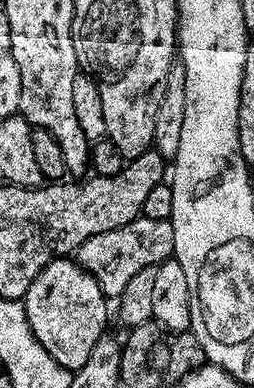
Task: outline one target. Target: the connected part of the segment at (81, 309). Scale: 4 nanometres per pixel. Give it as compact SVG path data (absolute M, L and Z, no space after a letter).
M70 256L54 257L29 283L29 291L21 299L29 327L37 335L37 343L72 371L85 367L97 339L105 335L109 298L101 291L97 279Z

